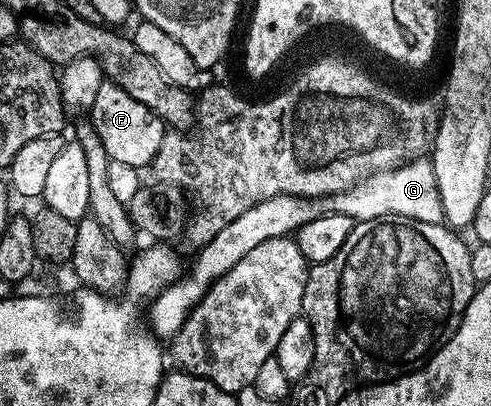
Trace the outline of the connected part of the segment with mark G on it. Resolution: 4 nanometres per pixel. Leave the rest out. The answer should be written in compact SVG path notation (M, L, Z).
M415 157L398 167L390 167L386 171L376 171L373 175L367 175L365 179L359 179L355 187L349 187L347 191L341 191L329 197L299 197L297 195L277 195L268 201L260 201L252 205L236 221L224 225L212 241L205 243L197 252L198 260L194 268L186 276L175 278L167 282L153 296L150 307L150 327L159 335L162 341L169 341L184 325L184 321L190 315L191 309L204 297L204 293L215 279L232 269L244 253L252 253L256 245L260 245L269 239L280 239L297 232L303 223L312 221L323 213L347 215L350 219L361 221L363 219L385 219L387 215L399 215L416 221L428 221L429 223L442 223L442 202L440 193L436 189L436 173L433 162L426 157Z

